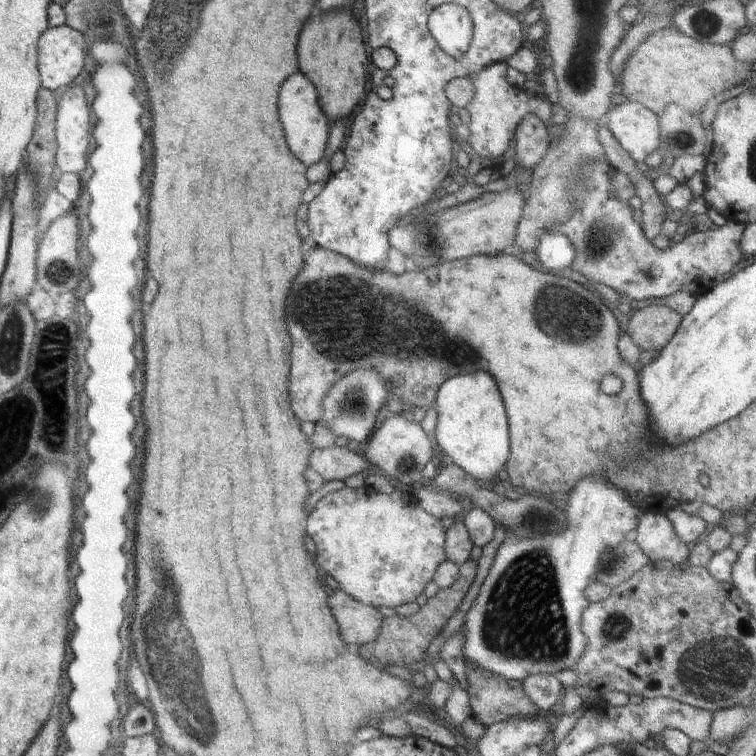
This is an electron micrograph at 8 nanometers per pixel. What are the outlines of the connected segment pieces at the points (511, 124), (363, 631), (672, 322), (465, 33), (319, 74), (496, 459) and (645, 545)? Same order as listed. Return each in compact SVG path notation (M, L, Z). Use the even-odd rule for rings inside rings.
M504 61L490 63L468 77L472 81L475 91L472 100L465 106L470 113L468 126L471 134L468 142L480 160L498 172L505 162L504 154L508 143L515 138L516 127L527 115L533 115L543 122L549 134L550 144L560 143L566 138L570 141L569 132L565 126L553 123L552 102L543 93L536 94L535 92L535 95L531 95L527 93L525 87L511 86L506 81L506 68L508 66Z
M340 590L328 598L328 606L340 626L344 642L358 645L375 642L384 618L376 607L364 604Z
M649 305L632 311L626 334L642 350L660 352L676 334L682 315L668 305Z
M442 3L430 14L427 27L438 46L449 55L460 58L473 37L473 20L463 6Z
M332 10L310 20L298 42L298 60L300 72L306 74L319 92L319 104L330 120L346 118L368 93L368 54L364 48L362 32L356 18L348 10ZM342 24L342 28L334 26Z
M488 374L450 377L438 389L435 409L435 442L439 455L477 480L497 479L498 470L508 460L508 422L494 380Z
M646 512L641 516L633 538L650 561L670 560L680 565L689 558L690 545L679 539L663 514Z

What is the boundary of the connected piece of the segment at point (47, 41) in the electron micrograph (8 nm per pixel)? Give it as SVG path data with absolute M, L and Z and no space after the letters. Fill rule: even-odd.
M68 25L48 27L38 39L37 67L41 86L55 91L72 83L84 68L86 46L81 32Z

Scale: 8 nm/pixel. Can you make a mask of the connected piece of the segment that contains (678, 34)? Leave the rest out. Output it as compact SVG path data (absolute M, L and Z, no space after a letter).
M673 25L649 35L640 44L640 50L636 48L630 54L620 73L620 92L632 102L642 102L657 115L671 104L694 113L726 88L746 82L753 69L753 65L739 61L734 56L731 44L700 42L686 36Z

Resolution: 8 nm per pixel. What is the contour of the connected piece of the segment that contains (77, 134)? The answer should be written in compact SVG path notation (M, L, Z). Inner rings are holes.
M68 88L60 98L55 116L55 137L57 151L56 168L61 173L79 175L88 158L90 114L82 88Z

